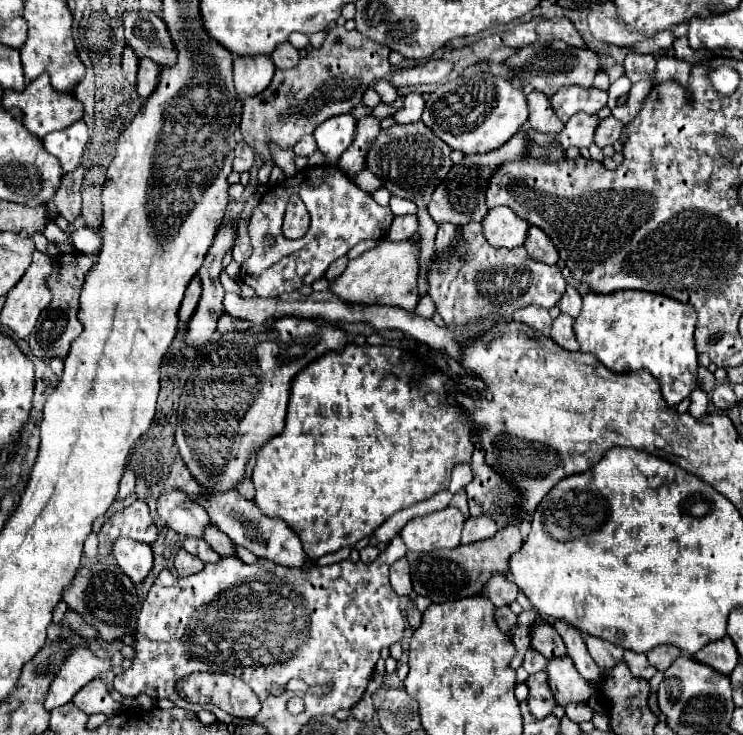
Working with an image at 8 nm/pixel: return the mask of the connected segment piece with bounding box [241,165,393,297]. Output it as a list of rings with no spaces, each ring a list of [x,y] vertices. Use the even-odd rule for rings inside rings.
[[[329,165],[307,167],[307,173],[301,173],[301,181],[297,177],[289,177],[285,183],[269,187],[255,207],[249,221],[253,253],[241,265],[241,281],[257,291],[257,297],[277,297],[303,285],[311,285],[325,275],[327,267],[335,259],[347,255],[347,251],[359,241],[383,239],[391,227],[391,219],[391,209],[377,205],[373,197],[359,189],[341,169]],[[291,193],[301,193],[301,201],[307,205],[311,215],[309,231],[305,237],[301,237],[301,241],[287,241],[281,231]],[[265,233],[275,237],[275,245],[271,249],[263,247],[261,239]]]

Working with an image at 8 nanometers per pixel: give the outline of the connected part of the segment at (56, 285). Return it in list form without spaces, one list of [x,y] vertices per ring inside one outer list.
[[[77,251],[57,255],[53,257],[53,273],[45,279],[45,285],[49,287],[53,299],[47,307],[47,311],[39,317],[33,333],[27,337],[27,343],[37,357],[61,357],[65,359],[69,353],[71,343],[79,337],[83,325],[77,321],[77,309],[79,309],[79,293],[85,283],[87,271],[95,265],[93,255],[83,255]]]

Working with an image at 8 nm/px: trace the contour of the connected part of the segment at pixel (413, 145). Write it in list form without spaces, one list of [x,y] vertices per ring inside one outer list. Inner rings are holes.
[[[409,123],[409,125],[393,125],[391,129],[383,129],[377,137],[377,141],[371,143],[369,153],[367,153],[367,169],[375,173],[383,185],[391,191],[391,195],[411,199],[419,207],[419,239],[421,243],[421,271],[419,271],[419,297],[427,295],[427,283],[425,283],[425,271],[427,265],[431,263],[433,255],[433,245],[435,245],[435,233],[437,233],[437,223],[429,217],[427,213],[427,203],[433,193],[433,189],[439,185],[441,179],[447,177],[449,169],[453,167],[451,161],[451,149],[439,137],[423,123]]]

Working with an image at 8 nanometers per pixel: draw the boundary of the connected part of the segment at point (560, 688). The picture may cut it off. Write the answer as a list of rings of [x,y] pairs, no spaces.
[[[559,657],[559,659],[551,659],[547,665],[547,675],[549,675],[549,685],[553,691],[555,701],[561,707],[567,707],[569,703],[587,703],[593,689],[591,683],[585,681],[573,661],[569,661],[569,657]]]

